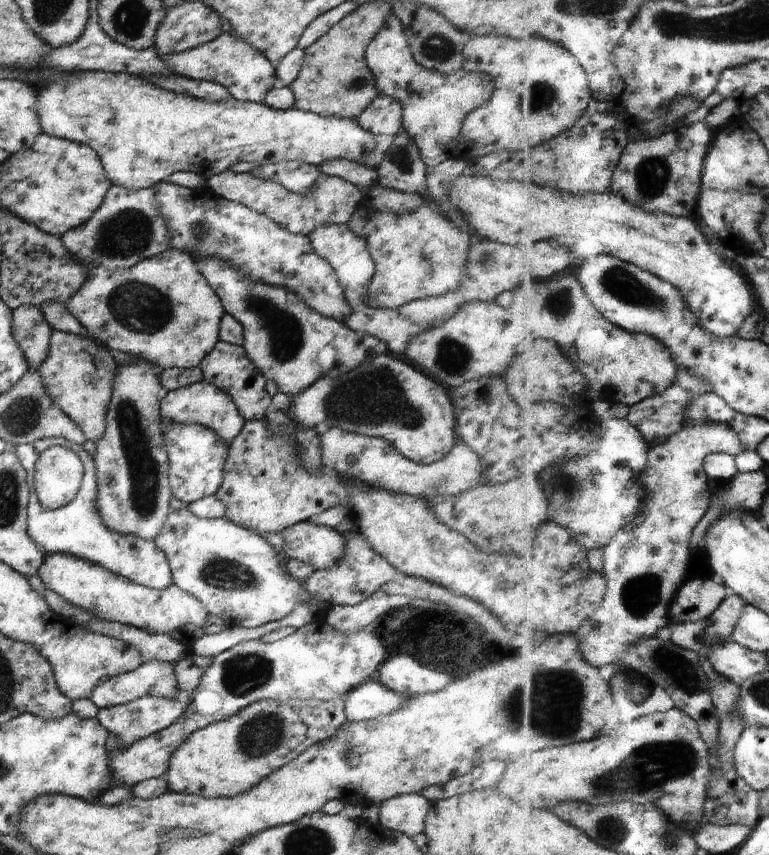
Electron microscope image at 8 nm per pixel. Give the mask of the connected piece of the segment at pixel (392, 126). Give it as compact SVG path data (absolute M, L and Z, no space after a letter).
M379 94L356 120L372 134L394 136L402 128L402 106L390 96Z

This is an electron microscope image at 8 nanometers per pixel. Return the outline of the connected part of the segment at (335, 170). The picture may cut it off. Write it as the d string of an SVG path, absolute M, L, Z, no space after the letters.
M332 158L332 160L322 162L318 168L320 168L320 172L323 172L325 176L344 178L344 180L348 180L348 182L351 182L359 189L372 188L374 182L379 178L377 170L368 168L368 166L360 164L359 161Z

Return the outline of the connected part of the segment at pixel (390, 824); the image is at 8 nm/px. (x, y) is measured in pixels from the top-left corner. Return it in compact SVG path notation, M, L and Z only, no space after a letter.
M418 793L392 797L379 804L378 825L412 836L423 832L431 802Z

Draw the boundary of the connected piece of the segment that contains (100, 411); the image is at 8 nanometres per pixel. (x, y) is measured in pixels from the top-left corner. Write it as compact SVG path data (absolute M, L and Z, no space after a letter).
M53 330L48 356L38 368L48 396L80 427L87 440L94 443L106 428L106 410L112 396L116 366L110 352L96 344L94 339Z

